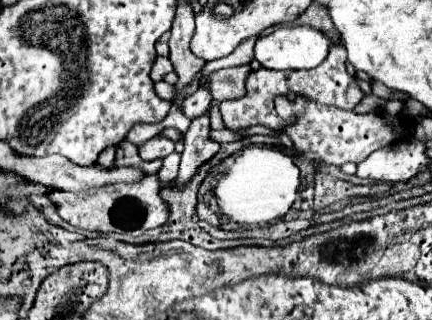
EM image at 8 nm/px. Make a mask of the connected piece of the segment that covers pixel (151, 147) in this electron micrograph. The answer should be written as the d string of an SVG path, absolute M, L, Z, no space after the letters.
M151 138L143 144L139 144L139 156L143 160L157 160L157 158L165 158L173 152L173 142L167 140L167 138Z

